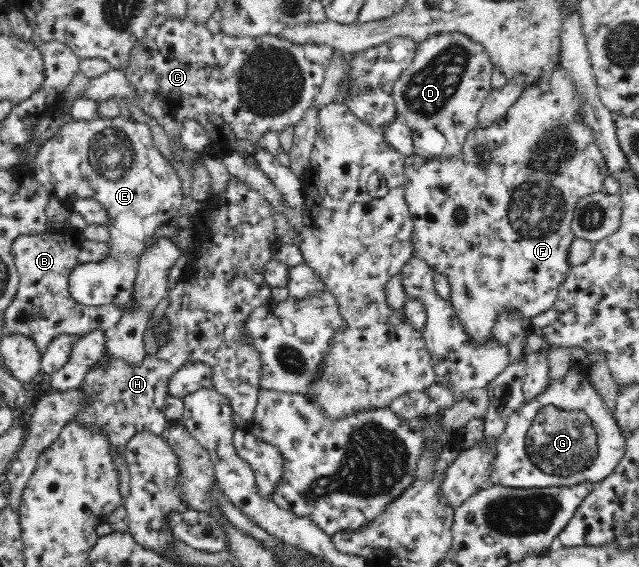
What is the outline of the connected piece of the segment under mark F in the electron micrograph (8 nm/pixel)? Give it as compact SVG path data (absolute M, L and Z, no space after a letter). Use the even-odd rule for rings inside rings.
M560 65L557 66L557 70L553 70L549 80L539 80L537 84L533 84L533 86L521 92L517 102L509 108L507 114L497 124L493 124L489 128L476 127L473 129L468 134L461 153L451 157L427 159L423 155L415 153L405 160L404 193L410 210L411 222L413 223L410 234L412 256L425 261L433 272L447 276L449 288L451 288L449 303L457 313L461 327L465 329L465 333L469 335L471 342L475 345L485 345L492 338L495 324L503 314L521 315L524 320L528 321L537 314L552 309L553 302L558 298L559 285L570 269L567 257L569 245L575 237L570 228L574 208L582 196L603 191L604 178L609 176L604 157L597 145L594 144L592 134L580 122L580 113L581 100L578 100L578 94L574 90L572 80ZM455 208L459 208L459 214L465 216L465 220L461 224L455 225Z

